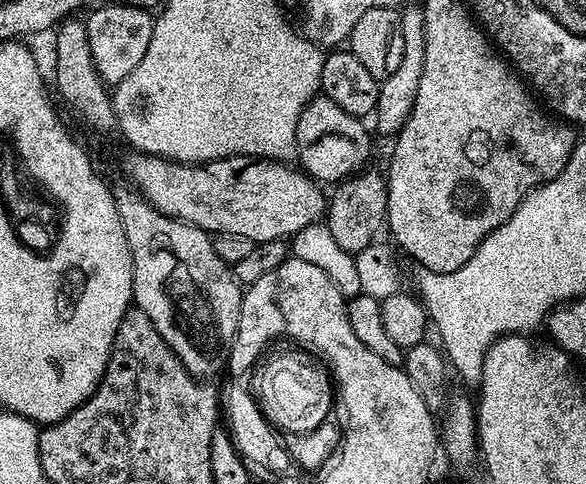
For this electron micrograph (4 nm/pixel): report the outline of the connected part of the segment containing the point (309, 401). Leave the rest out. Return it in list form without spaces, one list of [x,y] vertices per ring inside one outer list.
[[[301,348],[281,350],[278,354],[266,353],[251,371],[251,393],[263,416],[278,431],[284,433],[306,433],[323,424],[330,417],[329,409],[335,406],[335,383],[330,371],[314,355]]]

